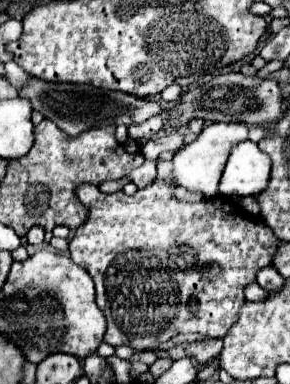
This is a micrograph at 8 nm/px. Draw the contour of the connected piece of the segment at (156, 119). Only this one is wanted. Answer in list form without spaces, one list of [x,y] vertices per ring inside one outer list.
[[[151,116],[147,122],[129,126],[127,130],[129,130],[129,138],[133,138],[133,140],[149,140],[149,138],[155,136],[161,128],[163,128],[163,118],[161,118],[161,116]]]

